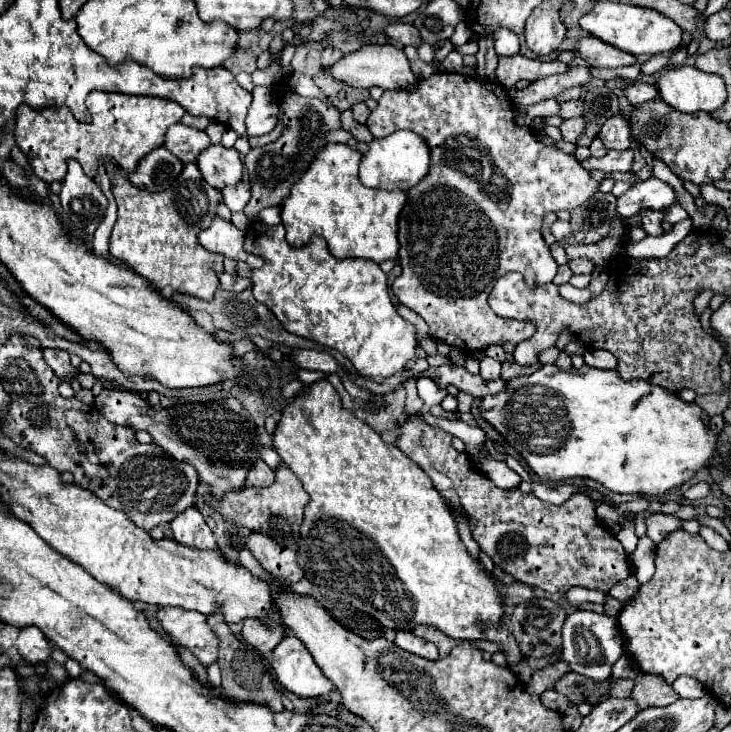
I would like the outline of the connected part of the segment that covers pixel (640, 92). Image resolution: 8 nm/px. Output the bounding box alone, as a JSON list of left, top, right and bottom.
[625,82,657,106]

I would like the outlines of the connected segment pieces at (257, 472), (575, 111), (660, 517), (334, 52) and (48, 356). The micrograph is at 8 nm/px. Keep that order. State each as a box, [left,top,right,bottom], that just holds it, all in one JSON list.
[[247,460,275,488],[561,100,585,118],[645,514,683,545],[321,46,343,68],[43,348,75,376]]

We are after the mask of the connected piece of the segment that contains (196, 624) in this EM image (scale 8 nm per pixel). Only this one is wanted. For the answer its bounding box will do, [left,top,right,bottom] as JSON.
[157,606,217,666]

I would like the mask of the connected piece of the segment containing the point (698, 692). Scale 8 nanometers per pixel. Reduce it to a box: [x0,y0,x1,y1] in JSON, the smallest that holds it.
[673,676,707,698]

